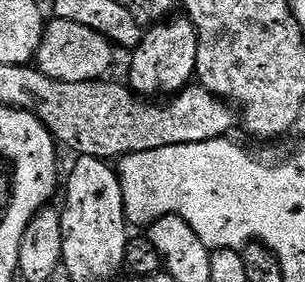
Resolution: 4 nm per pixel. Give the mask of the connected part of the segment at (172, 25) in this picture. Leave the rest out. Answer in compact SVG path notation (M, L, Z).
M172 17L152 27L131 55L129 86L140 97L174 97L192 86L196 78L199 34L186 17Z

